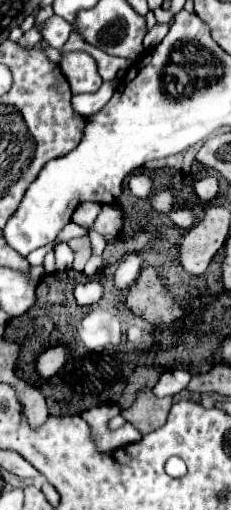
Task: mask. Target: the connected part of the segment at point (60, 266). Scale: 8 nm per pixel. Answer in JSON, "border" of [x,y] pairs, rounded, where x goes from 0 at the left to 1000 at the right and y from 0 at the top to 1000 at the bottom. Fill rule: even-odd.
{"border":[[[264,476],[238,480],[238,512],[247,512],[247,531],[290,531],[316,520],[316,492],[299,480]]]}

